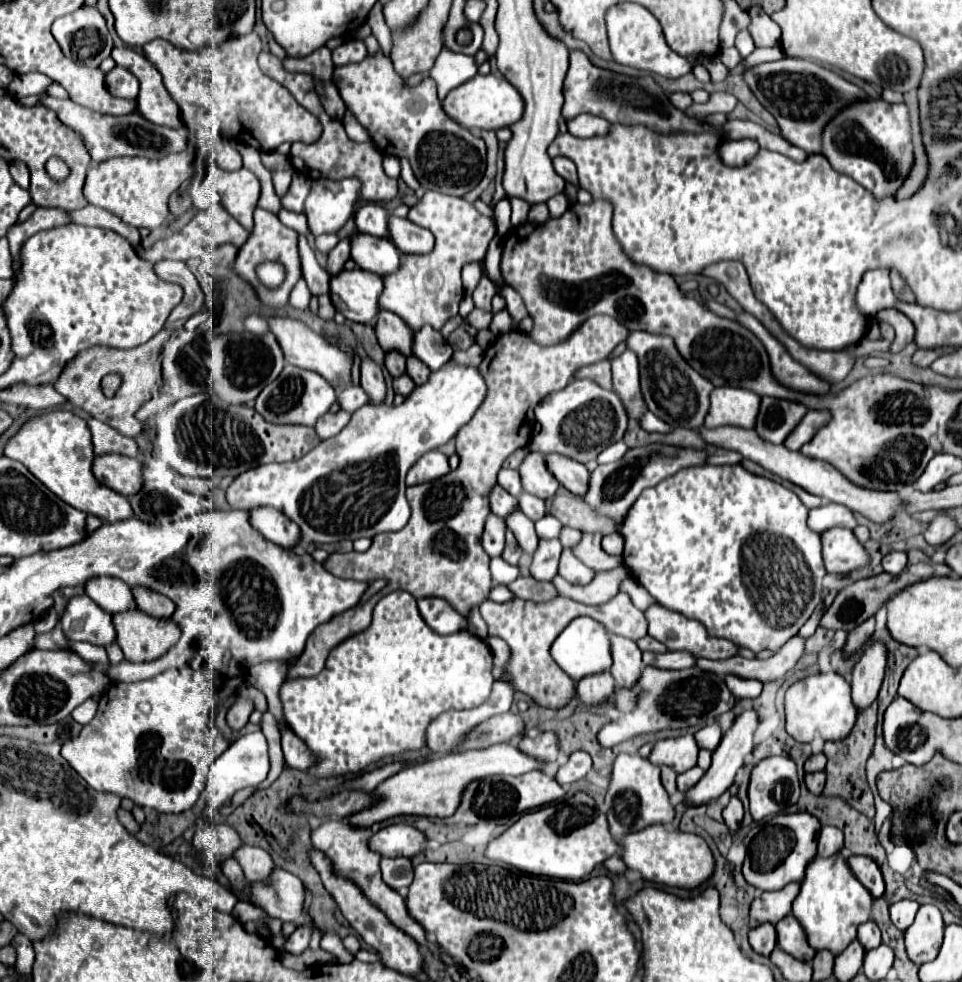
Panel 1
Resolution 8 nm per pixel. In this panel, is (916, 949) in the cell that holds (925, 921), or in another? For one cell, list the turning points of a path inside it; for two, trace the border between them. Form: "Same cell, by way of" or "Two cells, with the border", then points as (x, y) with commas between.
Same cell, by way of (919, 935)

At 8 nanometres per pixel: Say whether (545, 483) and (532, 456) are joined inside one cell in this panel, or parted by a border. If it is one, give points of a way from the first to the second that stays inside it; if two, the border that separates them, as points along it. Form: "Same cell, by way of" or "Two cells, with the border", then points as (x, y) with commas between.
Same cell, by way of (533, 472)

